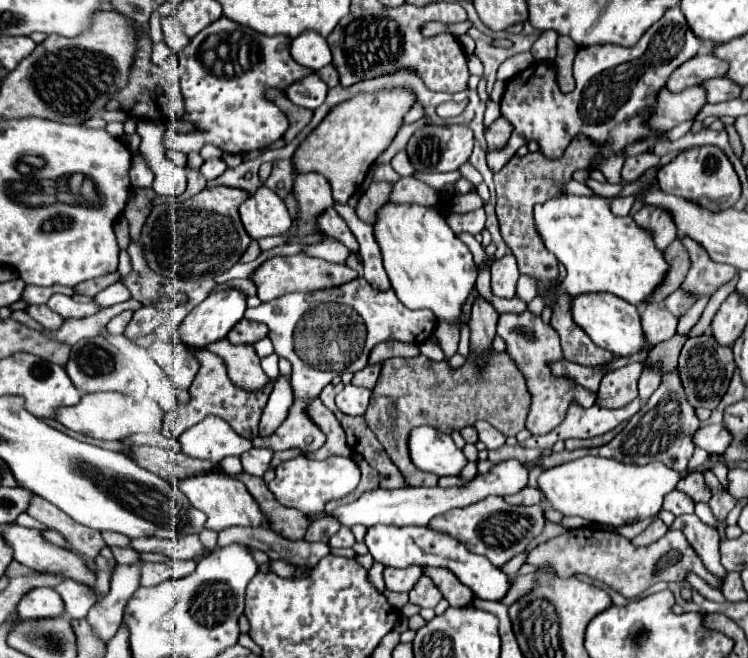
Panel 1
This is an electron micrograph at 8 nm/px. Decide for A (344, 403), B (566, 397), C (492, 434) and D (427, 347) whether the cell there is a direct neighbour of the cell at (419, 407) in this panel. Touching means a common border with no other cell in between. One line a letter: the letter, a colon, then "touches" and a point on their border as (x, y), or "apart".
A: touches (368, 403)
B: touches (526, 382)
C: touches (491, 425)
D: touches (432, 360)

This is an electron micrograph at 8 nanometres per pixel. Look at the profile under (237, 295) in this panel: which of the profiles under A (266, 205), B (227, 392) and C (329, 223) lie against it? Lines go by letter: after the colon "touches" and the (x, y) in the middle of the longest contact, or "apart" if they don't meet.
A: apart
B: touches (196, 347)
C: apart

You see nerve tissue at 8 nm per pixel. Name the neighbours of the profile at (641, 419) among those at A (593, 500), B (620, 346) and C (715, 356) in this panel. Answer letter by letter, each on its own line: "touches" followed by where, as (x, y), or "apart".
A: touches (619, 461)
B: apart
C: touches (684, 390)

